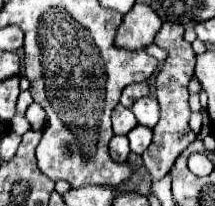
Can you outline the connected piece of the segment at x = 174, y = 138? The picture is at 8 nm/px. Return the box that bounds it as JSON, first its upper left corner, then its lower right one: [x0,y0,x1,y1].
[141,23,197,183]

